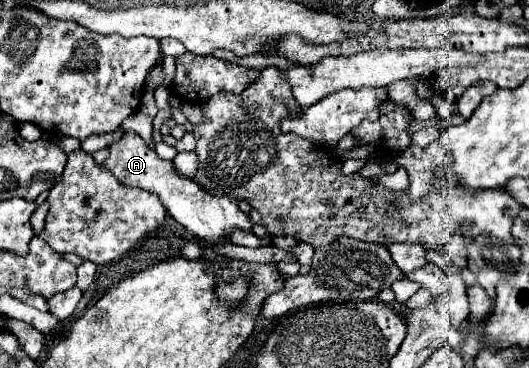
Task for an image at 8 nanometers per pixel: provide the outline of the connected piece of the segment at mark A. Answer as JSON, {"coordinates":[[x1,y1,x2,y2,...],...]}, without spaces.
{"coordinates":[[125,132,121,140,109,146,111,156,105,160,105,168,127,188,141,188,153,194,159,194,163,206,167,212,183,224,193,236,201,236,205,242,211,244,227,244,229,242,229,230,251,230,253,222,247,214,243,214,233,200,227,196,213,196,199,188,193,180,179,176,173,170,173,164,169,160,161,160,155,150,151,150,135,132]]}

